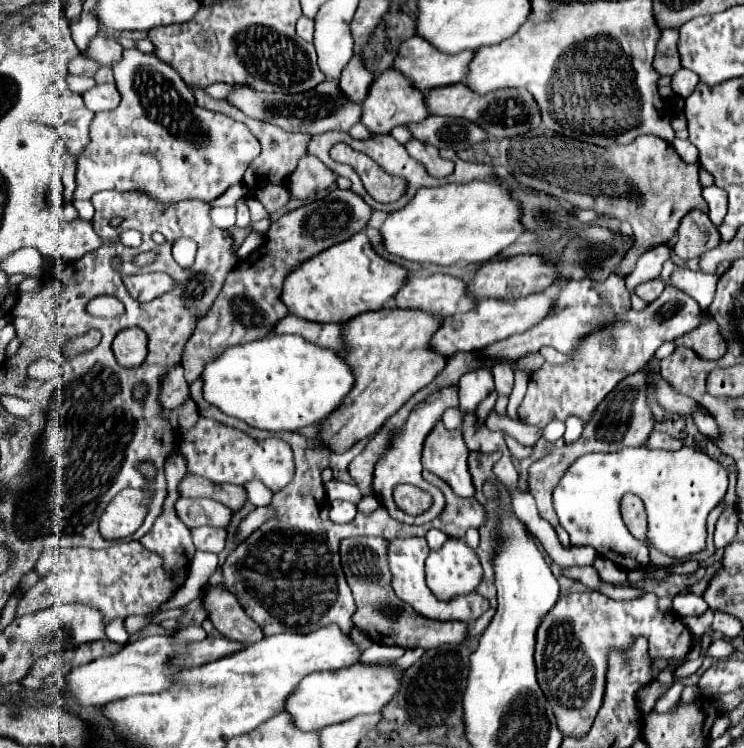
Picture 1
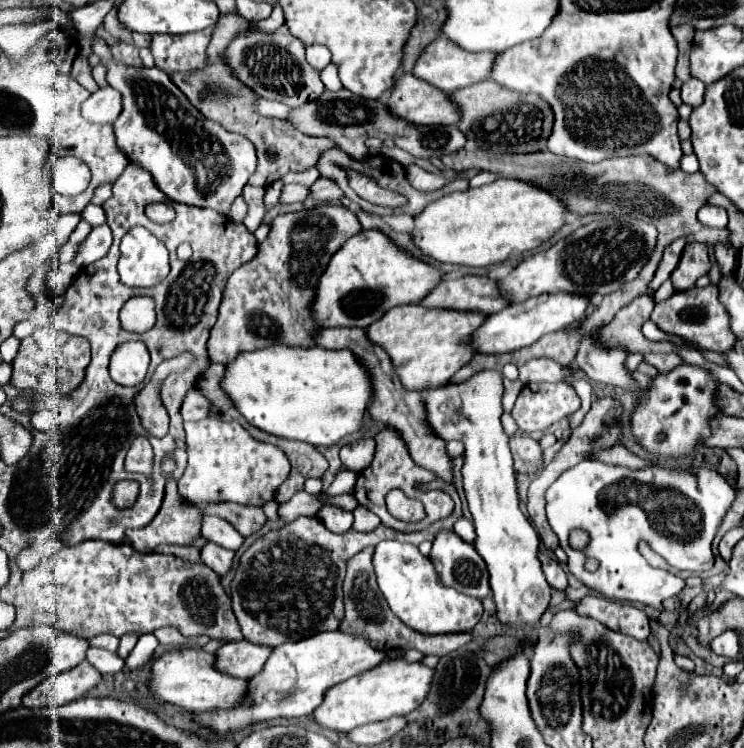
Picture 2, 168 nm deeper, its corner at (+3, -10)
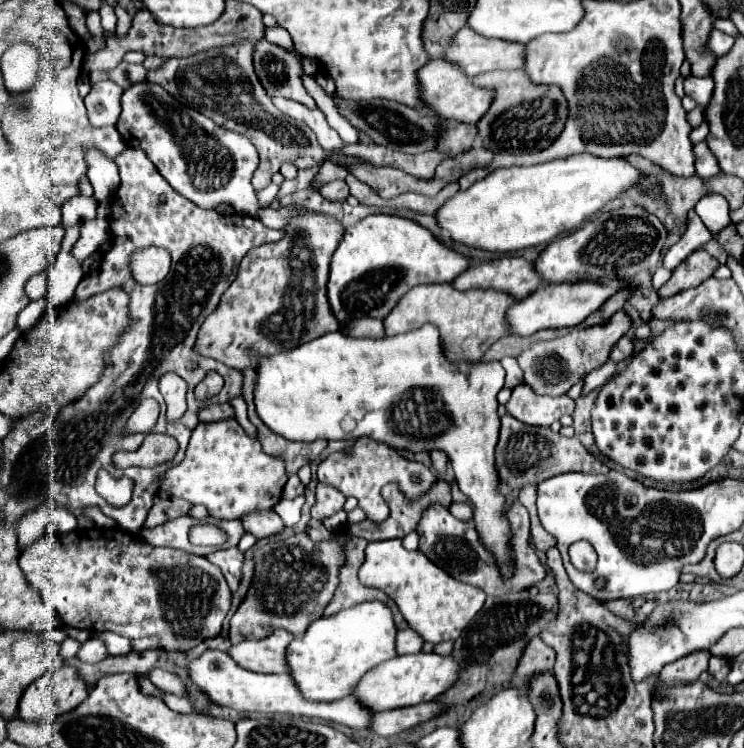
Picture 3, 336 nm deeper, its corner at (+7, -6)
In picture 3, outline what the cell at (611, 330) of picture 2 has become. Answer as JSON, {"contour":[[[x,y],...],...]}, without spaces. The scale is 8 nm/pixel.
{"contour":[[[619,309],[613,317],[609,317],[605,323],[595,325],[595,327],[585,327],[585,329],[573,329],[573,333],[565,337],[557,337],[551,341],[541,341],[531,345],[527,351],[523,351],[517,361],[523,369],[523,379],[527,385],[533,387],[535,393],[539,395],[563,395],[567,393],[579,379],[583,379],[587,373],[593,369],[601,367],[609,355],[611,347],[631,329],[633,319],[625,309]]]}

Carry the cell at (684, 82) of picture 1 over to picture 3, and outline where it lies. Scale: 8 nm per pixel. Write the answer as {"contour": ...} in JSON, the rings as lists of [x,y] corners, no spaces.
{"contour":[[[685,77],[685,95],[697,101],[697,105],[707,105],[713,93],[713,79],[711,77]]]}

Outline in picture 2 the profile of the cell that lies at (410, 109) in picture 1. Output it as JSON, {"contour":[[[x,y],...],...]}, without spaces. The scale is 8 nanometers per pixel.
{"contour":[[[413,73],[399,75],[389,97],[389,109],[411,123],[427,125],[457,125],[461,115],[449,93],[417,79]]]}

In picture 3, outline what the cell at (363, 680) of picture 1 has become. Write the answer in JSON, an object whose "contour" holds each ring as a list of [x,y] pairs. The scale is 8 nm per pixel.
{"contour":[[[417,653],[417,655],[401,655],[393,657],[391,661],[385,661],[373,671],[367,671],[361,677],[361,683],[353,687],[353,697],[367,707],[369,711],[387,711],[387,709],[399,709],[417,705],[423,701],[431,701],[443,691],[447,691],[455,679],[457,679],[459,665],[451,659],[451,655],[437,655],[437,653]]]}

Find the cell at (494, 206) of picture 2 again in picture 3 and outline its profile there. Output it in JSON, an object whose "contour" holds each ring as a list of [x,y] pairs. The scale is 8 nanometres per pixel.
{"contour":[[[589,153],[553,159],[529,167],[497,169],[473,183],[467,191],[449,197],[437,209],[437,225],[449,231],[455,243],[489,253],[509,253],[525,247],[551,243],[561,233],[579,229],[585,217],[593,215],[607,201],[627,191],[641,173],[625,159],[601,159]]]}

